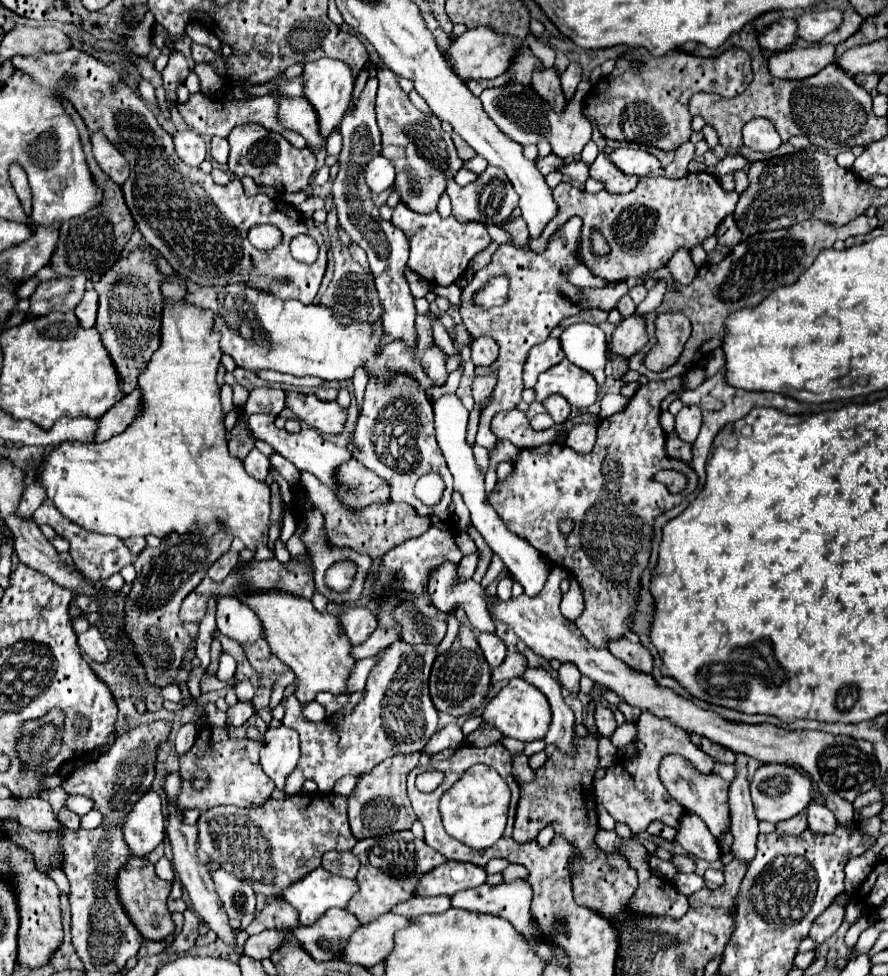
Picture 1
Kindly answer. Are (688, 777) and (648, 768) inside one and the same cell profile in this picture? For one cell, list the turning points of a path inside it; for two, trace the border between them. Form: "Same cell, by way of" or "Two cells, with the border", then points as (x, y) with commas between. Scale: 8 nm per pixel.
Two cells, with the border (670, 793), (665, 789), (660, 780), (659, 765), (664, 756), (679, 755)

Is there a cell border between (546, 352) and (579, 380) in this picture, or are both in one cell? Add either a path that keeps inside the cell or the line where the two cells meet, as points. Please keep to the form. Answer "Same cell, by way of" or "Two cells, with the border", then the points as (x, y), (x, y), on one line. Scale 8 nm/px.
Two cells, with the border (534, 389), (542, 372), (549, 370), (552, 366), (556, 366), (556, 364), (566, 359)

